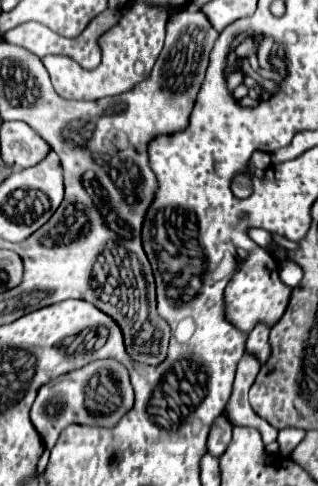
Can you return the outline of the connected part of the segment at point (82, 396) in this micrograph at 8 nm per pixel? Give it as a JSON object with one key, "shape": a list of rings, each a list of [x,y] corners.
{"shape":[[[98,359],[84,365],[82,369],[70,371],[46,383],[32,405],[30,417],[40,437],[44,439],[44,445],[52,449],[58,435],[68,425],[84,423],[84,425],[112,427],[122,419],[126,411],[132,409],[132,405],[134,405],[134,391],[128,377],[128,369],[116,359]]]}

